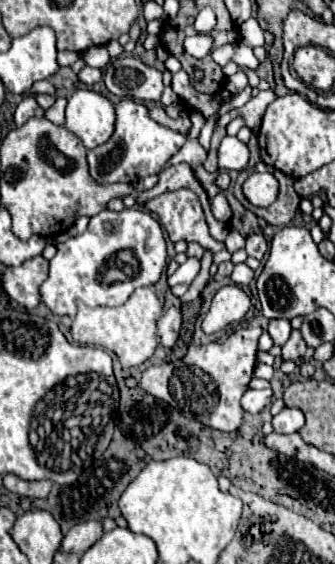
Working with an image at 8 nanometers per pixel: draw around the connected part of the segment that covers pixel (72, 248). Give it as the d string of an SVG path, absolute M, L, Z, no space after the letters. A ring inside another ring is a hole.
M124 209L120 213L102 211L90 219L90 225L82 235L70 237L64 243L56 243L56 249L56 255L50 259L48 279L40 285L40 297L54 315L74 317L78 303L86 303L88 307L122 305L136 287L154 285L166 267L166 243L160 223L152 217L152 213L142 209Z

